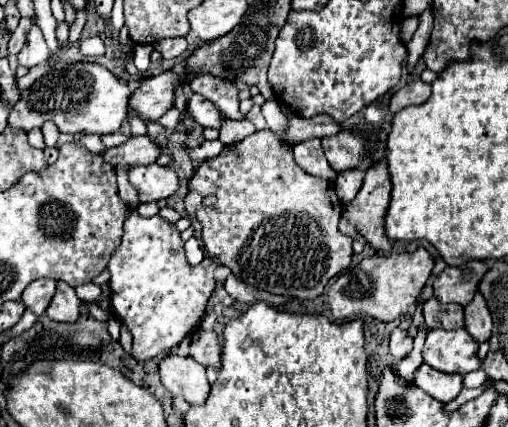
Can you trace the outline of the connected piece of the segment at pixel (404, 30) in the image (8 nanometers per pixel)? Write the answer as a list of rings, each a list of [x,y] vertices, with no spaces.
[[[405,17],[401,23],[401,39],[407,43],[417,27],[419,27],[419,17]]]

